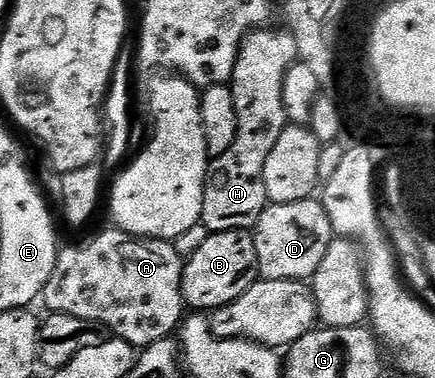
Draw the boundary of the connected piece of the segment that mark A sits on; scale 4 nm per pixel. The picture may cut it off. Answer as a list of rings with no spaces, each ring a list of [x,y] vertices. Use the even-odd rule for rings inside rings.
[[[107,228],[93,236],[81,246],[68,246],[56,255],[54,272],[42,295],[42,302],[53,314],[69,314],[82,320],[102,324],[112,331],[115,337],[128,342],[131,346],[143,348],[158,340],[169,337],[181,325],[186,314],[182,296],[182,272],[185,259],[181,258],[175,245],[157,238],[145,240],[135,238],[124,230]]]

